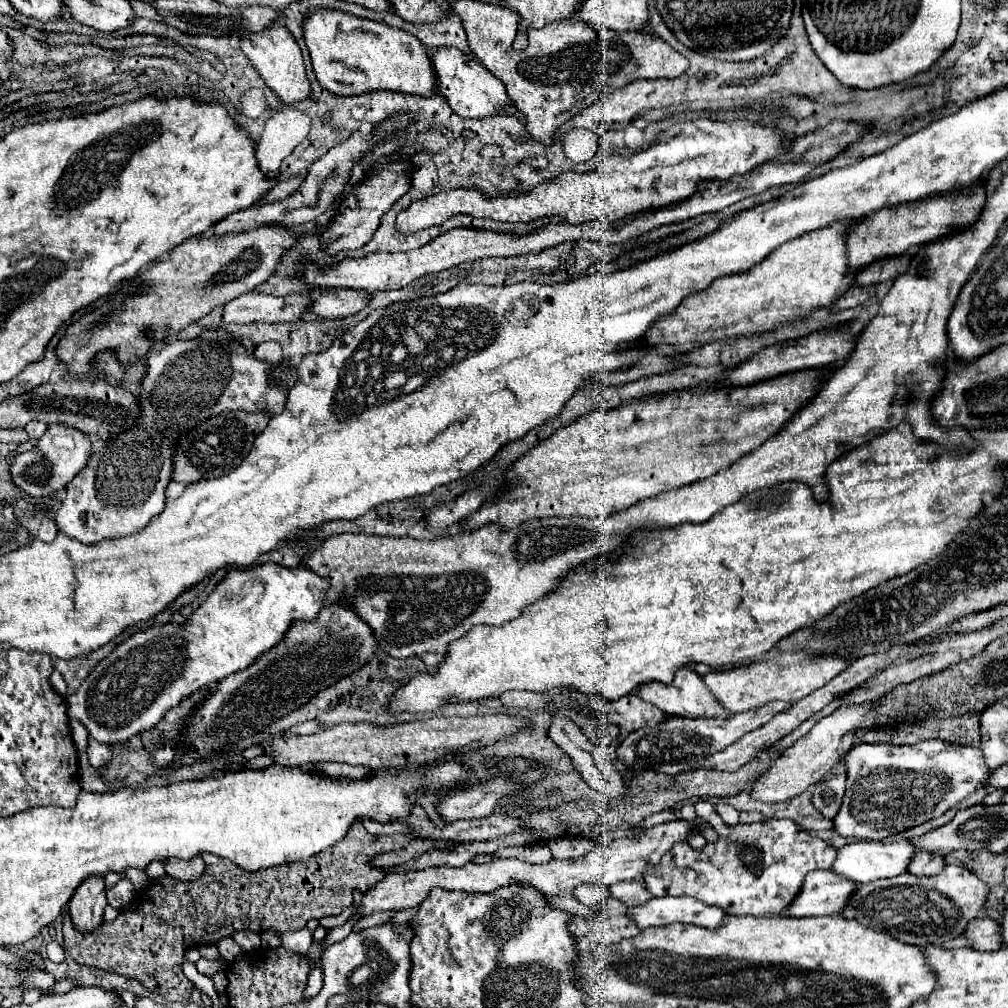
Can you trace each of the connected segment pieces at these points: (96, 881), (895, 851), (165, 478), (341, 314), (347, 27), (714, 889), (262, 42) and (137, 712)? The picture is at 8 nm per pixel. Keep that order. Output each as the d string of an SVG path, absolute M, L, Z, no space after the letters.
M91 876L91 880L85 880L75 890L75 896L69 904L73 928L77 928L79 932L93 932L103 924L103 912L107 906L105 889L101 876Z
M909 838L881 840L881 842L855 842L855 844L847 844L839 848L833 870L837 874L851 878L855 884L867 884L879 878L893 878L907 872L907 866L911 864L915 854L917 854L917 848L913 846Z
M205 328L193 340L173 340L167 342L161 350L151 350L147 356L147 370L141 380L141 388L135 392L137 404L141 408L139 420L131 428L107 438L105 446L93 448L87 468L83 468L83 472L71 480L65 490L65 500L55 514L59 530L85 544L95 544L103 538L129 536L145 528L147 522L165 508L165 488L171 482L175 440L179 440L183 432L189 432L195 428L195 424L201 424L201 420L207 420L221 412L243 410L267 412L269 416L283 412L287 390L271 382L271 374L277 366L291 368L293 364L289 358L281 358L279 362L259 360L255 358L253 348L245 348L239 338L229 332L219 332L217 328Z
M331 288L319 294L319 298L313 300L311 312L333 320L333 318L347 318L357 314L369 304L369 292L363 290L351 290L351 288Z
M313 8L303 20L305 44L321 86L339 96L355 96L371 90L395 90L417 96L433 96L435 72L421 42L399 28L351 16L333 8Z
M793 820L739 824L731 826L729 838L711 842L701 852L689 844L677 844L659 866L647 870L645 888L653 896L693 896L733 916L775 916L793 904L807 872L831 868L835 852L831 844L807 834Z
M275 20L275 24L271 24L271 28L265 28L263 32L253 32L249 36L241 36L239 44L241 44L241 50L245 52L245 56L257 68L259 76L281 98L281 102L297 104L311 96L309 80L307 80L307 74L303 68L301 50L281 20Z
M265 562L253 566L251 570L231 570L227 578L211 592L207 602L201 604L185 624L171 622L153 626L121 642L89 672L77 692L65 696L65 702L69 704L67 714L77 718L95 740L131 738L131 732L145 732L183 698L253 664L263 652L273 648L285 636L293 620L315 620L319 608L323 606L327 588L327 578L317 576L307 568L285 568L275 562Z

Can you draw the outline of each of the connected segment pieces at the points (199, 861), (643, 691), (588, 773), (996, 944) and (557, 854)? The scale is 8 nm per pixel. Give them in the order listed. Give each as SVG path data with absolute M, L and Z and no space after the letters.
M195 856L191 860L167 860L165 870L169 876L179 880L195 880L205 872L205 862L201 856Z
M679 668L671 684L651 682L639 686L639 698L683 718L731 718L715 704L715 696L707 692L703 678L693 668Z
M553 714L551 720L553 720L553 722L551 722L551 734L549 734L549 736L569 754L569 758L571 758L575 770L581 772L581 778L583 778L591 788L595 788L597 792L605 794L607 798L625 798L625 796L627 796L627 786L625 786L621 774L613 768L611 762L605 762L605 760L603 760L603 756L607 756L607 754L605 754L605 748L599 748L599 746L595 746L591 740L587 740L587 738L581 734L581 730L575 726L575 722L571 722L569 718L565 718L565 716L561 716L561 714Z
M975 918L967 924L965 936L975 950L1001 950L1003 944L1003 934L1001 934L1001 924L991 918Z
M555 838L549 840L547 846L551 848L555 860L577 860L581 856L587 856L587 852L591 852L595 844L585 838Z

